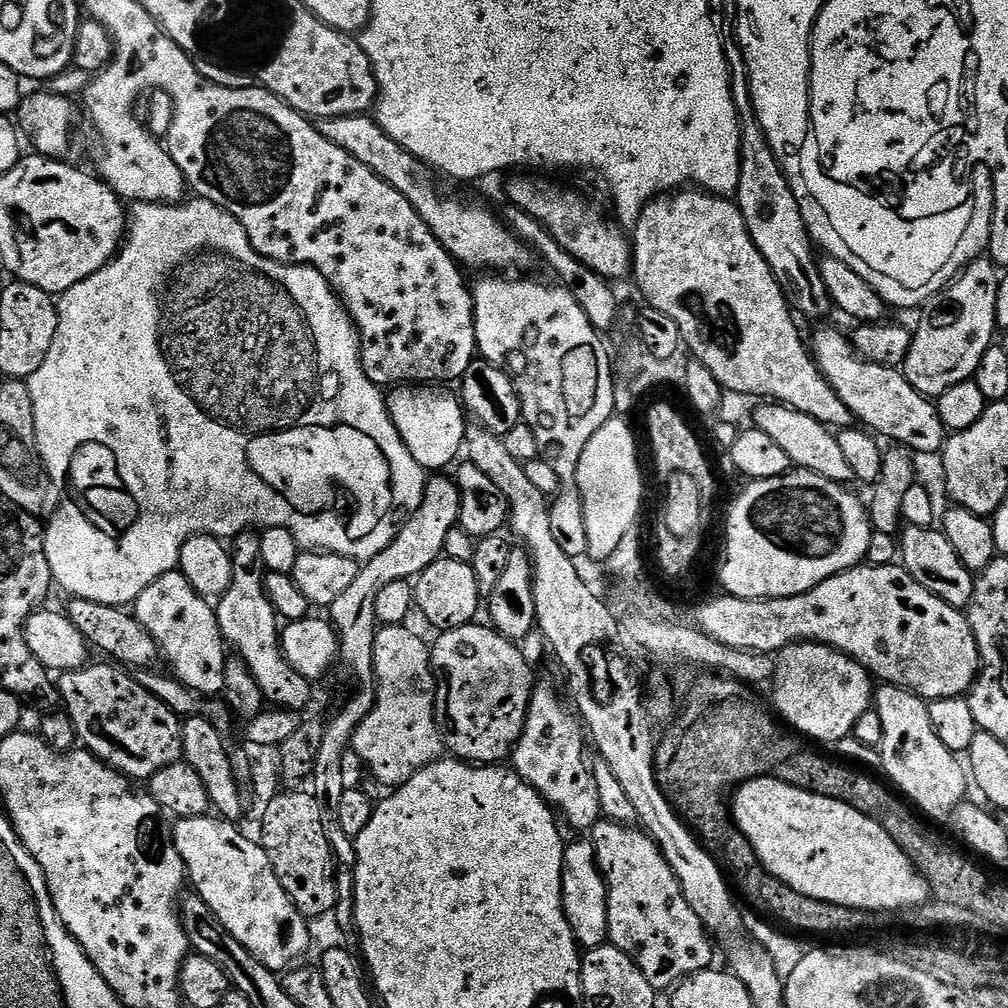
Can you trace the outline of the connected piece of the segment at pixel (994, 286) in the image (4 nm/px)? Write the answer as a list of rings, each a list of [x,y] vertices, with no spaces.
[[[979,258],[971,261],[940,292],[924,301],[920,316],[920,325],[915,325],[912,334],[912,345],[908,357],[904,359],[902,371],[905,378],[923,396],[938,398],[950,386],[958,386],[958,382],[971,380],[978,370],[978,362],[982,362],[982,354],[993,347],[992,335],[998,332],[996,327],[996,303],[998,302],[998,286],[1001,273],[991,258]]]

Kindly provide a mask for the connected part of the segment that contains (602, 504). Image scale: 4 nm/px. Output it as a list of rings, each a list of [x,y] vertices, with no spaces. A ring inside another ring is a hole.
[[[627,419],[608,420],[590,438],[586,450],[582,450],[582,462],[578,462],[576,484],[584,503],[586,556],[606,562],[618,547],[626,532],[637,527],[640,503],[644,500],[644,480],[640,477],[640,460],[636,457],[636,436]]]

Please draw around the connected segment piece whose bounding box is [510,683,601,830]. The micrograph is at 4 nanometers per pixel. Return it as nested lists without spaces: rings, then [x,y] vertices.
[[[537,683],[532,690],[532,705],[528,708],[528,717],[520,740],[512,749],[510,764],[527,784],[538,790],[538,794],[547,804],[552,805],[565,825],[568,823],[572,828],[584,828],[584,830],[591,829],[592,825],[601,819],[598,786],[594,782],[592,764],[590,759],[588,760],[588,748],[590,752],[586,729],[574,711],[573,705],[569,701],[567,704],[550,685]]]

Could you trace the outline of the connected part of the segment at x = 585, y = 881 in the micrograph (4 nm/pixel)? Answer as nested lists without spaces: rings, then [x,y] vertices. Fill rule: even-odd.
[[[591,839],[576,840],[564,849],[562,902],[577,945],[581,949],[599,948],[608,940],[608,887],[596,861]]]

